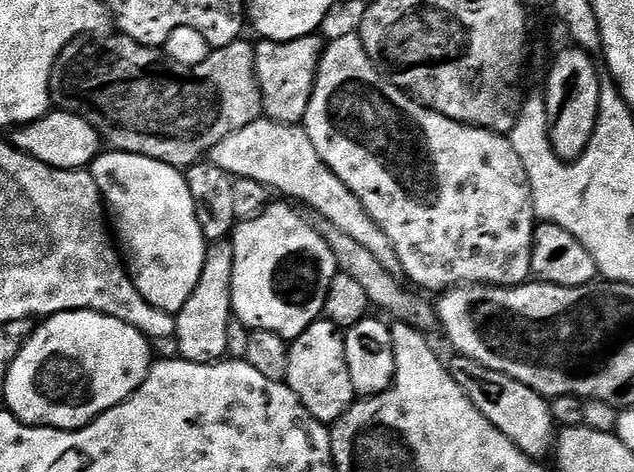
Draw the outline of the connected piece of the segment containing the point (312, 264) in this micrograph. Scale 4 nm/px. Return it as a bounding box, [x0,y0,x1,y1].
[230,200,338,340]

